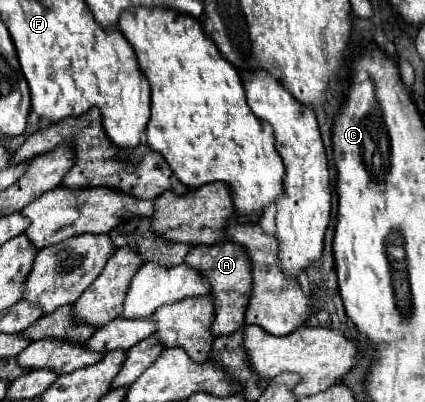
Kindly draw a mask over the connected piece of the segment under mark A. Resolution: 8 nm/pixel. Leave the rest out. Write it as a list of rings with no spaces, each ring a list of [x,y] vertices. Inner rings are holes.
[[[227,242],[225,244],[199,244],[195,246],[187,258],[185,264],[199,270],[209,282],[211,282],[211,296],[215,300],[215,322],[211,326],[215,336],[223,336],[223,334],[231,334],[237,328],[241,328],[245,324],[245,308],[249,304],[249,296],[251,296],[251,288],[253,288],[253,280],[251,280],[251,260],[245,252],[245,248],[239,248],[239,244]]]

